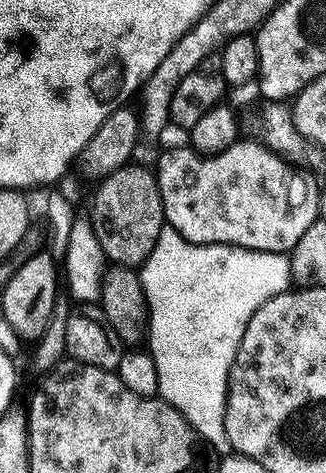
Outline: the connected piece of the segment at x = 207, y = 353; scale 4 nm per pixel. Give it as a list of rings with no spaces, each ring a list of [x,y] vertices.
[[[166,227],[158,235],[158,243],[154,243],[154,251],[150,251],[150,255],[144,261],[139,274],[140,282],[144,288],[144,300],[148,306],[146,345],[154,359],[154,367],[158,367],[159,396],[167,401],[169,405],[173,405],[187,419],[192,430],[196,432],[197,438],[205,446],[212,445],[213,450],[211,449],[211,452],[213,454],[231,454],[233,447],[228,442],[226,419],[224,418],[226,403],[228,402],[228,376],[232,374],[232,364],[236,358],[236,352],[242,343],[242,335],[246,331],[248,320],[252,318],[254,311],[258,311],[258,307],[262,307],[262,303],[266,303],[274,295],[285,292],[293,284],[291,260],[282,253],[263,253],[257,249],[240,249],[236,245],[195,245],[194,242],[188,241],[178,231]]]

